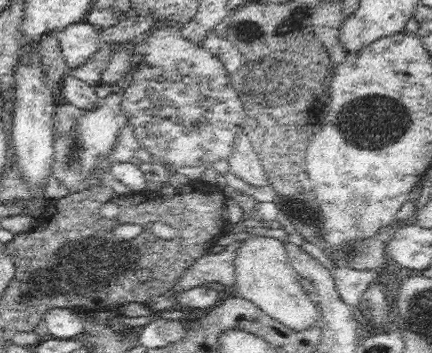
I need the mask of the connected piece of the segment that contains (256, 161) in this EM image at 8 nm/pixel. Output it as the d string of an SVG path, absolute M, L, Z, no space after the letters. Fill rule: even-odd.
M245 132L239 133L236 137L235 150L231 158L228 158L230 164L228 172L253 186L267 185L268 178L258 155L253 151L250 139Z

